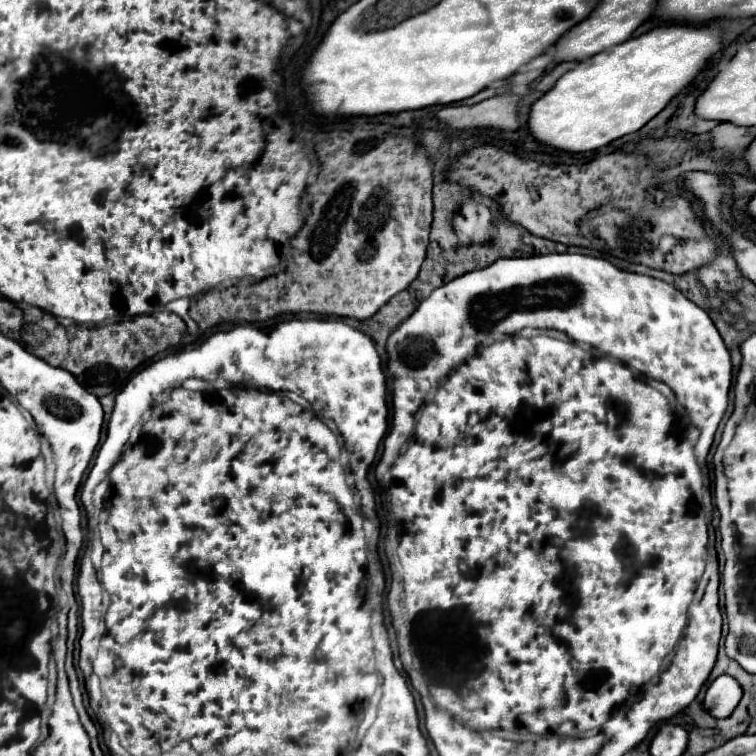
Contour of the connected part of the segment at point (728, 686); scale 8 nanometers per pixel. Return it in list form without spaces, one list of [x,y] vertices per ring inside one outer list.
[[[724,674],[724,676],[718,676],[710,684],[706,698],[704,698],[704,706],[712,716],[728,718],[732,714],[732,710],[738,706],[740,698],[742,698],[742,688],[740,688],[738,680]]]

